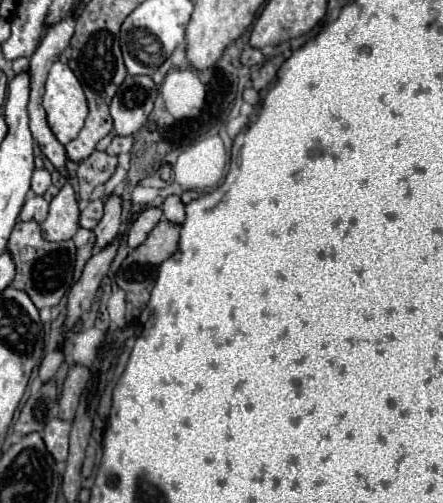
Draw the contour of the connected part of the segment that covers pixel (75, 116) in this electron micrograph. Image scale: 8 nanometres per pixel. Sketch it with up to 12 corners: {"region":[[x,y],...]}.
{"region":[[54,62],[42,106],[58,142],[72,142],[88,104],[76,74]]}

